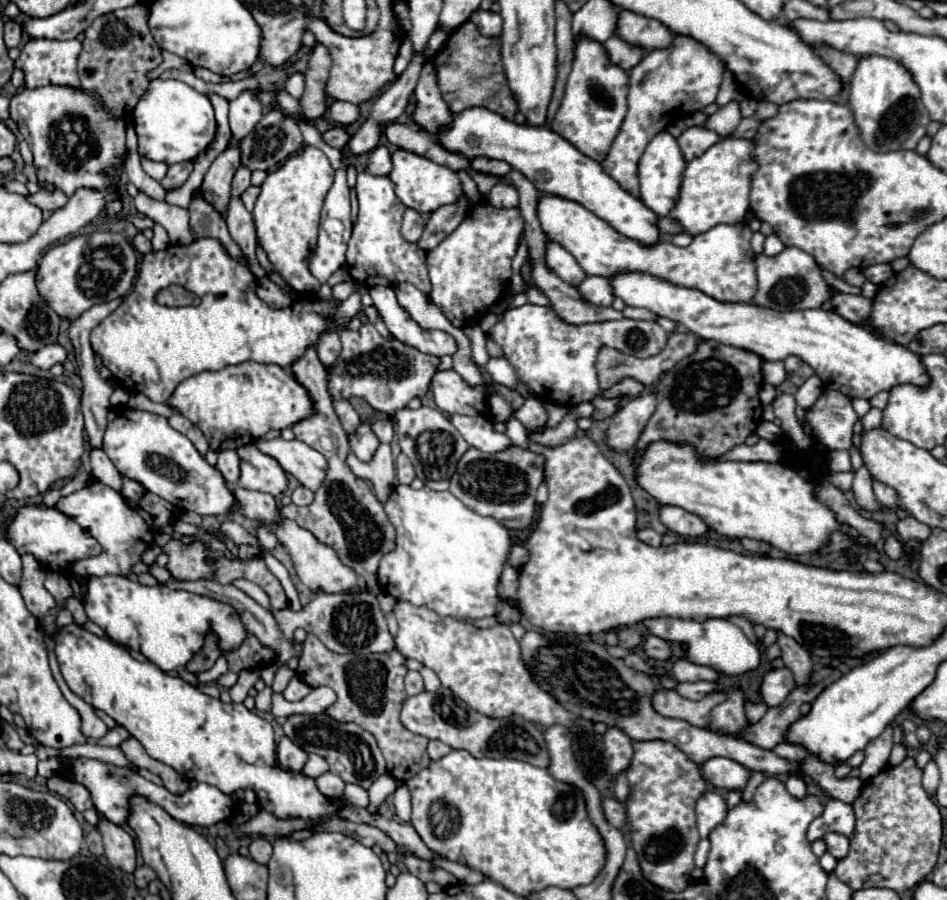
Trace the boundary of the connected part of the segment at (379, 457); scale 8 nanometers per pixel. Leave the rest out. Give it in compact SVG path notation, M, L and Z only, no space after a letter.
M381 444L369 462L361 462L353 454L349 454L347 464L357 478L369 480L373 484L375 494L381 502L389 498L395 480L395 464L393 464L393 454L389 444Z

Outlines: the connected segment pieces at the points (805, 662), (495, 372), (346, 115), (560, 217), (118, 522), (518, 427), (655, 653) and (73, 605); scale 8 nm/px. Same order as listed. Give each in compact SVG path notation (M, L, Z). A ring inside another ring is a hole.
M777 632L777 636L779 636L777 644L779 644L781 652L783 652L781 658L783 658L785 666L791 668L791 672L793 672L797 684L805 684L805 682L809 680L811 666L813 666L809 652L807 652L799 642L795 642L793 638L789 638L787 634Z
M489 358L489 362L485 364L485 370L491 374L495 383L513 388L525 398L531 397L529 388L519 380L518 376L515 376L515 370L511 368L511 364L505 358Z
M337 100L337 102L333 102L333 106L329 110L331 110L331 118L341 126L349 126L359 118L359 108L355 104L349 104L349 102Z
M543 194L539 198L537 216L547 238L571 252L587 276L611 278L619 272L647 272L679 286L699 288L723 302L751 302L757 294L755 252L751 250L753 232L743 222L733 226L719 224L709 232L695 236L687 248L679 248L665 240L655 246L641 246L619 232L615 234L605 220L597 218L581 204L553 194Z
M91 482L91 486L77 490L57 502L57 510L77 522L83 532L93 534L93 538L103 546L103 554L95 558L85 558L85 560L75 560L69 564L69 570L75 576L89 578L89 576L107 576L107 574L119 574L119 576L129 576L133 564L139 562L141 554L153 544L153 532L147 526L147 522L127 506L125 498L111 490L109 486L101 482Z
M513 416L507 420L507 434L509 434L509 438L511 438L513 444L523 444L523 448L525 448L525 444L527 444L527 430Z
M653 634L647 636L647 640L643 642L643 648L645 648L645 654L653 660L671 660L671 656L673 656L671 642L667 642L659 636L653 636Z
M71 598L69 602L67 602L67 610L75 616L75 622L79 624L79 626L83 626L87 620L81 620L81 618L85 618L85 610L83 610L83 604L81 604L81 600L77 600L77 598Z

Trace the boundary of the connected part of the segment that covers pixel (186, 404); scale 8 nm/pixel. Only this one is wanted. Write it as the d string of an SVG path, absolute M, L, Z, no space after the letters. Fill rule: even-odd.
M255 362L195 374L175 388L167 404L205 434L213 452L237 450L259 440L269 430L285 430L313 412L307 390L287 370Z

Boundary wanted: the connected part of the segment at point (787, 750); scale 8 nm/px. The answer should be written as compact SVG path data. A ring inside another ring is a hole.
M781 742L781 744L777 744L775 748L773 748L773 752L775 754L779 754L781 758L787 758L787 760L797 760L797 762L801 762L803 758L807 758L807 750L801 746L801 744L793 744L793 742Z

